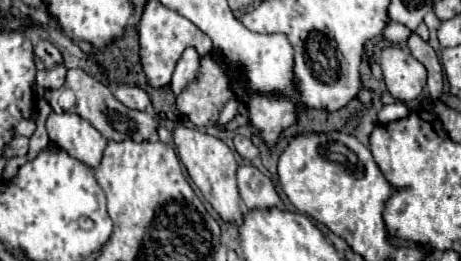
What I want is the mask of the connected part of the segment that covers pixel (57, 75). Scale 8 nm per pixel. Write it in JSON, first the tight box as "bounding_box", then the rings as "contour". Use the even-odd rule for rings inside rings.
{"bounding_box":[37,66,65,90],"contour":[[[57,66],[53,70],[39,70],[37,72],[37,86],[43,86],[47,90],[51,88],[61,88],[65,82],[65,66]]]}

